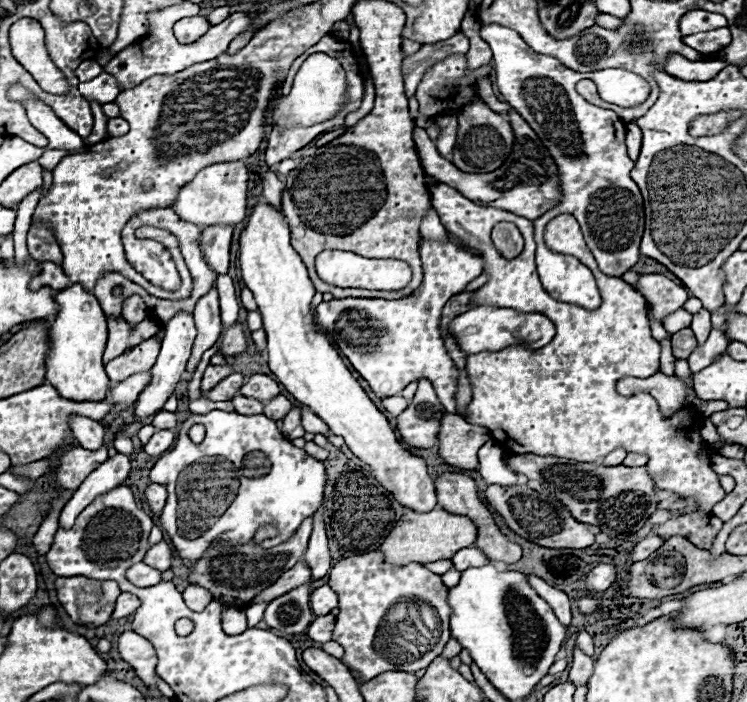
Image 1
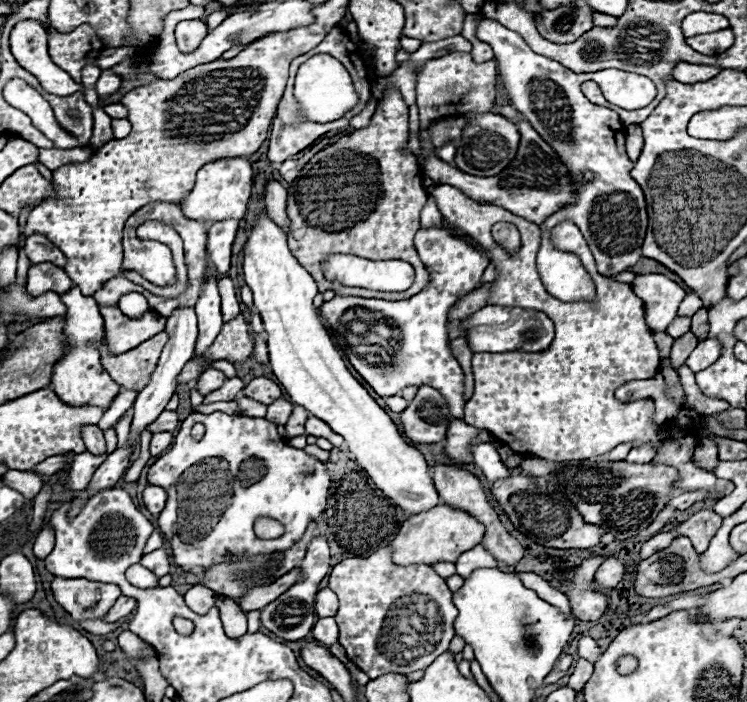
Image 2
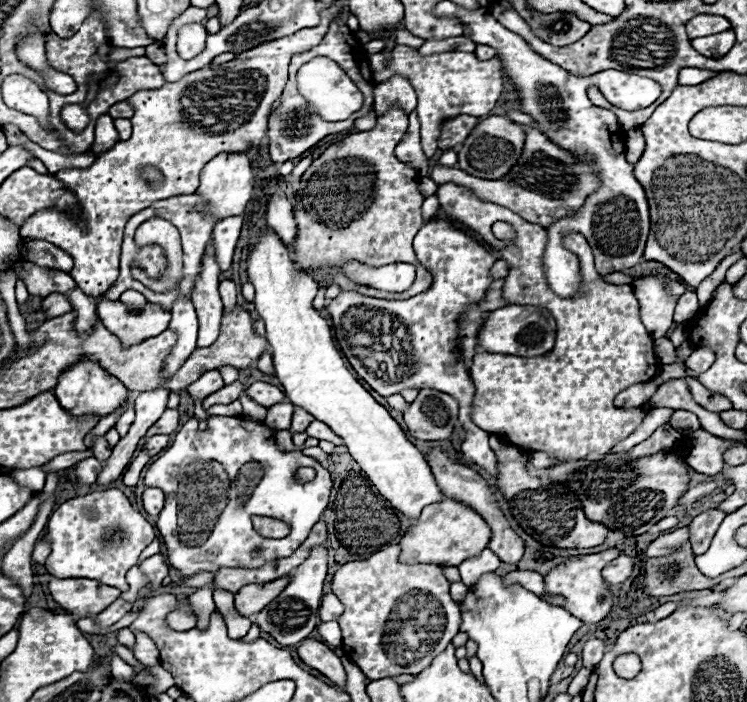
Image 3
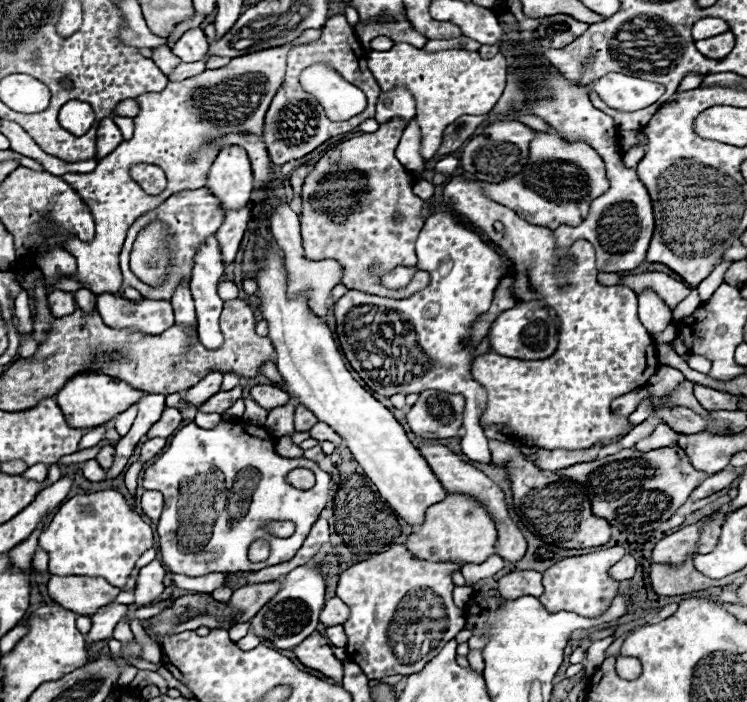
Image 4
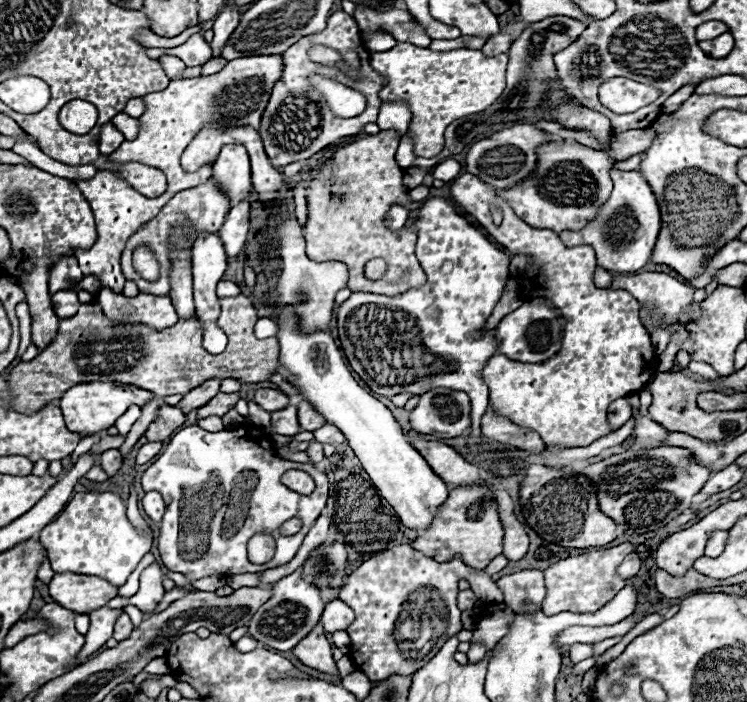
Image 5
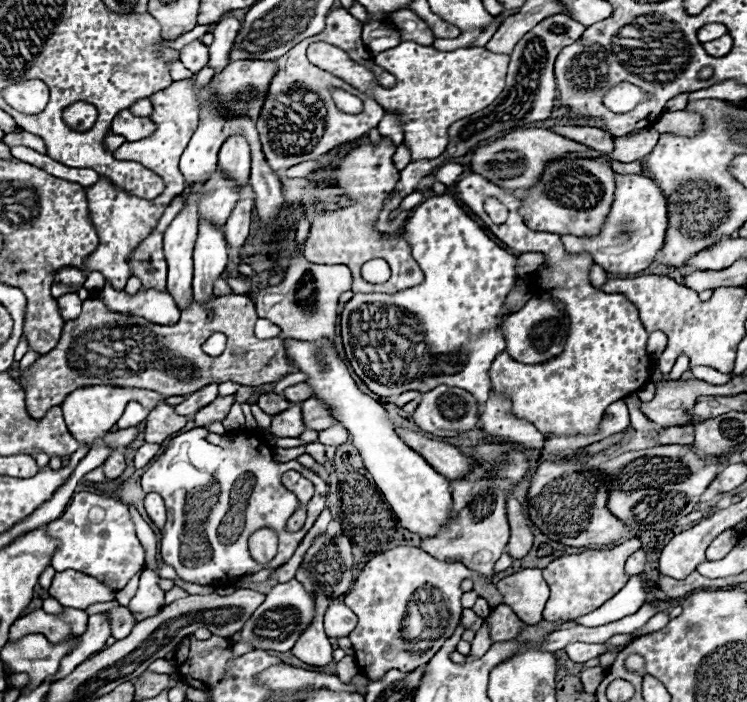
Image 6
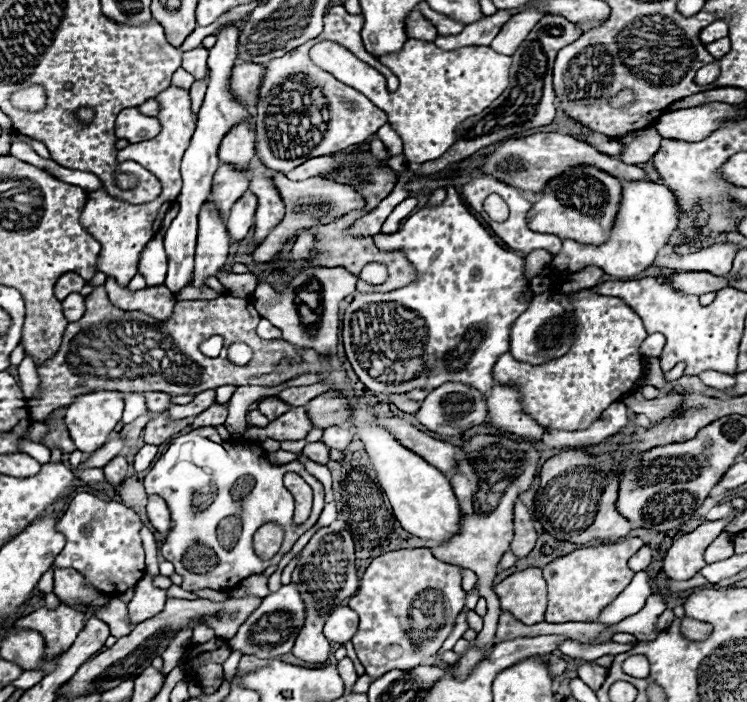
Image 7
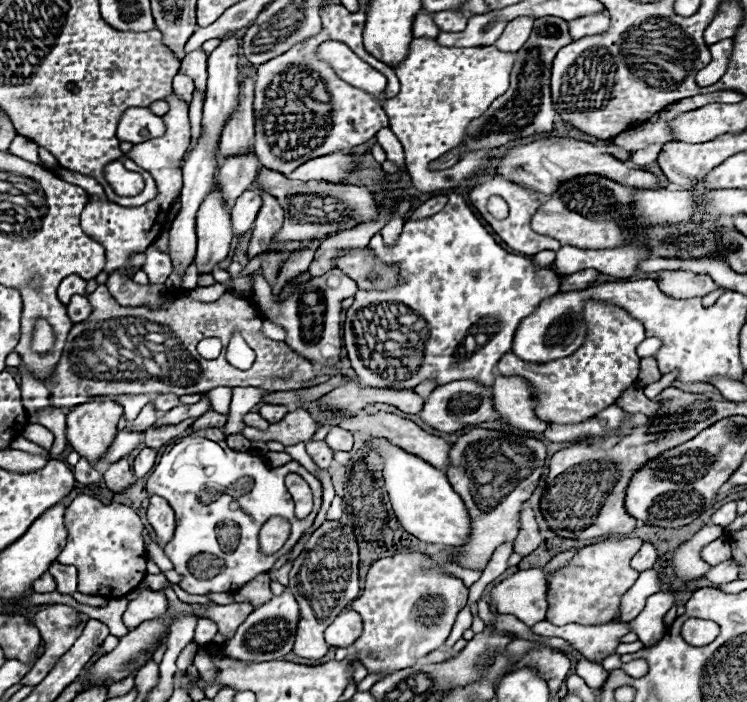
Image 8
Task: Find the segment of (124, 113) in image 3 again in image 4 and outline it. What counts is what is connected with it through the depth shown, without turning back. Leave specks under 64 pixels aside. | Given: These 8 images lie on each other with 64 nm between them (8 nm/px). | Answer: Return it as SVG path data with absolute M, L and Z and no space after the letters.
M136 100L120 102L120 104L114 108L112 116L128 116L128 118L136 118L136 116L138 116L138 104L136 104Z

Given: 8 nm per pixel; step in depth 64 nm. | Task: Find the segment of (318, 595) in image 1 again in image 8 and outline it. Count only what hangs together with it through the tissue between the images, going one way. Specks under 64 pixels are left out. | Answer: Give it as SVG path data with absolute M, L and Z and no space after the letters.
M342 610L340 616L326 628L324 638L330 646L336 648L348 648L354 644L354 640L362 632L362 620L354 610Z

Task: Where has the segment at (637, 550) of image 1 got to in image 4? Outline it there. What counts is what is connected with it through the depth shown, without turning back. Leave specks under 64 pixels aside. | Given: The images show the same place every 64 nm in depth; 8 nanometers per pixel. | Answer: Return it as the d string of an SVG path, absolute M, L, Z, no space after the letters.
M692 524L678 532L672 532L664 536L652 550L654 562L670 562L670 564L682 564L688 556L696 554L696 542L698 542L700 526Z

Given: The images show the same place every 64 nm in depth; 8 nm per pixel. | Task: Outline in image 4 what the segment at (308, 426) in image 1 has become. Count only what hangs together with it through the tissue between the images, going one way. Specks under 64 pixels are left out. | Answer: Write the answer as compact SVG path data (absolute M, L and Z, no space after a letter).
M324 422L314 424L308 432L310 432L310 436L312 436L312 438L316 438L318 442L334 442L336 446L342 442L342 440L340 440L340 436L338 436L336 432L332 432L332 428L330 428L328 424L324 424Z

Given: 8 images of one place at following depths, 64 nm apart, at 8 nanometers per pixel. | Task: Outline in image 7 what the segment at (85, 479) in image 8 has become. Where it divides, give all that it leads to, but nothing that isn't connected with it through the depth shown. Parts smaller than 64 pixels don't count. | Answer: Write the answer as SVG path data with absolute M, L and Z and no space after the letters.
M86 468L78 474L78 478L84 482L102 482L104 474L102 474L102 468Z

